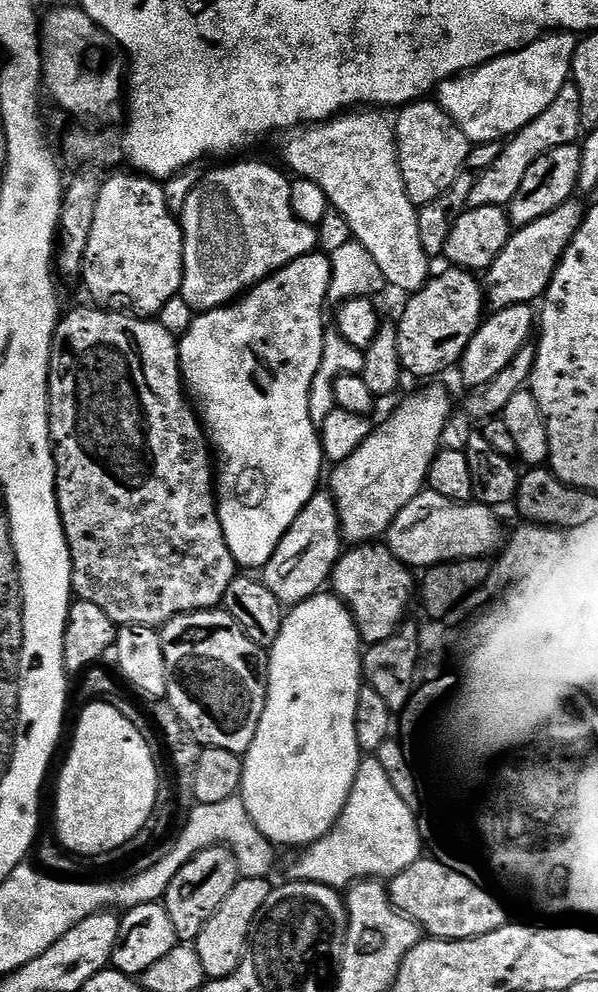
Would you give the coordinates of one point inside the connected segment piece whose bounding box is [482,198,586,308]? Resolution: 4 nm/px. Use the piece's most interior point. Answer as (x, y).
(520, 274)

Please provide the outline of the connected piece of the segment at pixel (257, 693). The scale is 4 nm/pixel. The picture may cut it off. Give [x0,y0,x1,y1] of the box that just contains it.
[159,607,266,754]

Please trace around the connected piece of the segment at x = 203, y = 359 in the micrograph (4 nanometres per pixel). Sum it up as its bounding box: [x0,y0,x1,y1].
[179,250,332,570]

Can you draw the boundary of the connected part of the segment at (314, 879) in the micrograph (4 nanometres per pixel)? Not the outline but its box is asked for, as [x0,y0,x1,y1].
[292,758,421,890]

